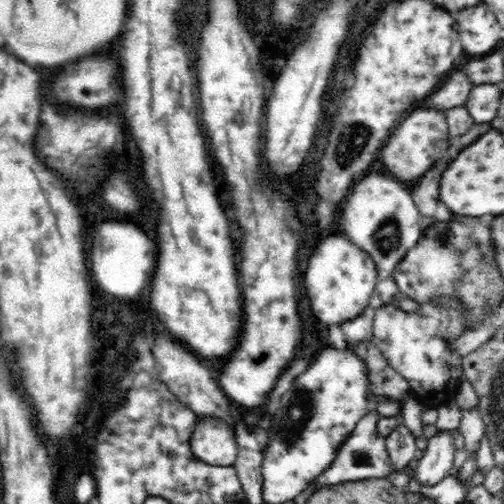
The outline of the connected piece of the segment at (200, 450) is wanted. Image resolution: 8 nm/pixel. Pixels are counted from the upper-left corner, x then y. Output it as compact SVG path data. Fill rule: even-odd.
M214 417L197 418L189 446L194 457L216 467L234 465L238 456L238 444L228 423Z

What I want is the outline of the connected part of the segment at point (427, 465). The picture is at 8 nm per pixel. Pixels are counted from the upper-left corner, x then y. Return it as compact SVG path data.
M450 430L428 433L424 456L415 465L416 480L421 486L434 486L454 468L454 439Z

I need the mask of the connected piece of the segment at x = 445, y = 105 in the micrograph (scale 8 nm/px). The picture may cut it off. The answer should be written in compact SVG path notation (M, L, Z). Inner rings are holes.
M456 72L448 76L448 82L436 92L432 94L426 104L436 104L436 108L445 111L450 108L456 108L457 105L466 104L470 88L474 84L470 84L467 74Z

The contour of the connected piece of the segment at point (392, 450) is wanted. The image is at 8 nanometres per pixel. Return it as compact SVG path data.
M402 424L385 438L388 457L397 471L404 471L415 459L416 440L414 434L411 434L411 431Z

